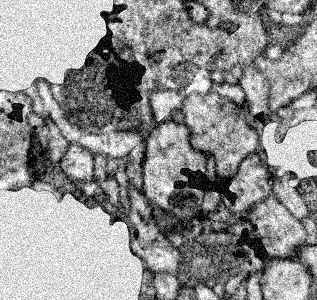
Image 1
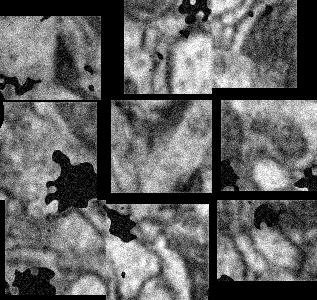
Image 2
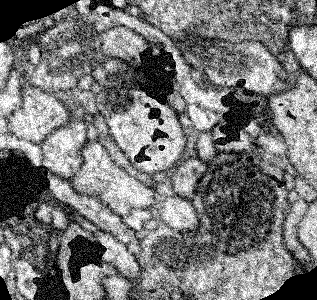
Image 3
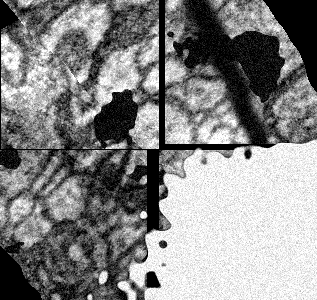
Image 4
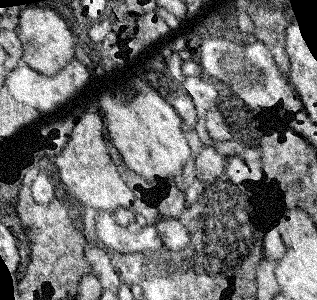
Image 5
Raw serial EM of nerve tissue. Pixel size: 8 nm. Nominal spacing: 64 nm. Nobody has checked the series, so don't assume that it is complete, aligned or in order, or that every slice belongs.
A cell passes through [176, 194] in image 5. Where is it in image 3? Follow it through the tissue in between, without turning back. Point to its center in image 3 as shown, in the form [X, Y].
[183, 178]

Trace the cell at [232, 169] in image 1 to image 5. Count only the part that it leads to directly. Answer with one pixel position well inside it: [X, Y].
[85, 168]

